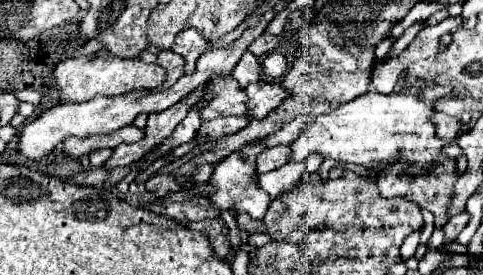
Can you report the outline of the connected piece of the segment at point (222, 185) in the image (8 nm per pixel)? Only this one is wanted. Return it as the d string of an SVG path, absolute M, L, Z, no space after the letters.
M261 143L257 145L245 145L237 151L233 151L229 157L225 157L219 165L215 165L215 171L209 179L209 185L215 187L215 193L209 195L209 201L219 211L229 211L235 215L249 213L253 219L261 219L271 203L269 195L257 187L257 173L255 173L255 159L265 147Z

